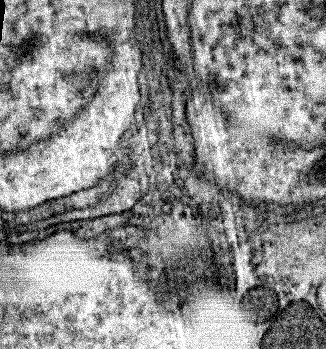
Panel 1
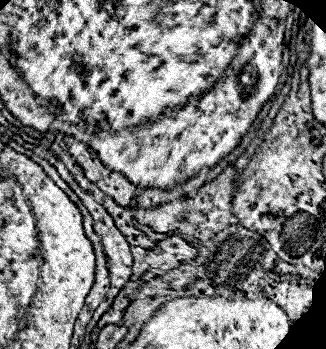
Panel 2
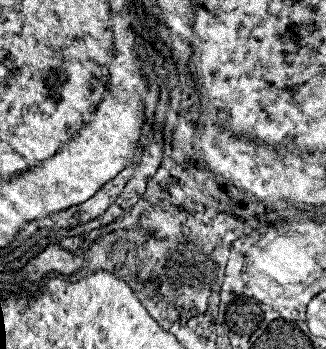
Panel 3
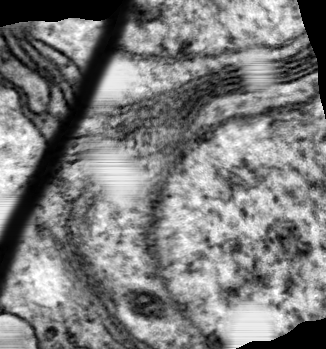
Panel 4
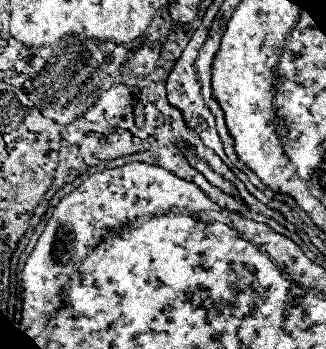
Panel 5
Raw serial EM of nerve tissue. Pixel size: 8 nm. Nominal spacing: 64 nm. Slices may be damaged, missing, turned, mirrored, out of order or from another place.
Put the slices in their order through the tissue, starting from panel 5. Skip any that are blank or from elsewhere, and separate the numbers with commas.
5, 1, 2, 4, 3

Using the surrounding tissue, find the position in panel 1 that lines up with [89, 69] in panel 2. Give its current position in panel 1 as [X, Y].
[248, 40]

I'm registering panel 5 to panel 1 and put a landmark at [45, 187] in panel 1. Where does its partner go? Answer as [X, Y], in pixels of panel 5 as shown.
[237, 34]

